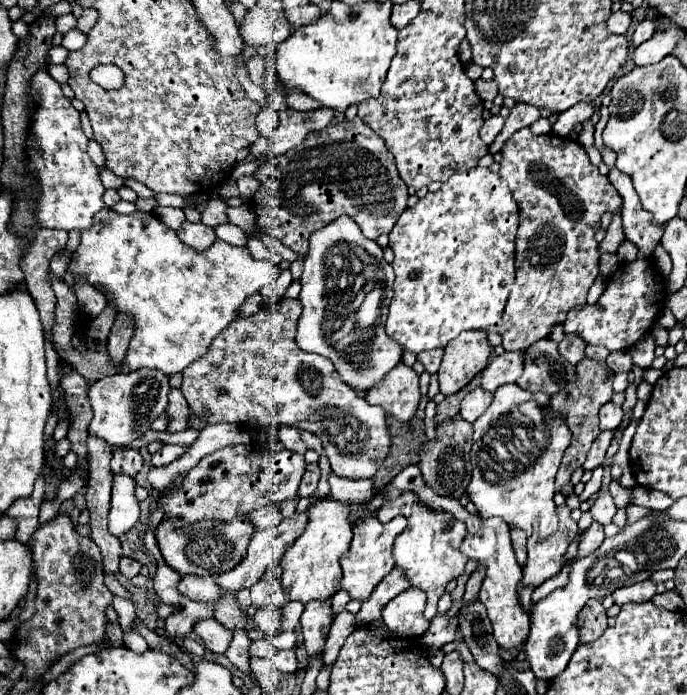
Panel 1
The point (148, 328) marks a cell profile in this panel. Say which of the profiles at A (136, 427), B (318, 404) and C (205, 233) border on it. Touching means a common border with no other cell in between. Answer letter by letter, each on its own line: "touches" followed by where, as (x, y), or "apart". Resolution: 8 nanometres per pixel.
A: touches (150, 369)
B: touches (209, 346)
C: touches (191, 248)

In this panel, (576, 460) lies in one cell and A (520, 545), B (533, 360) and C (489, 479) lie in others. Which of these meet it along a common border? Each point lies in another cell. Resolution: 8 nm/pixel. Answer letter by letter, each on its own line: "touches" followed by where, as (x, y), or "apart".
A: apart
B: touches (573, 381)
C: touches (566, 448)

